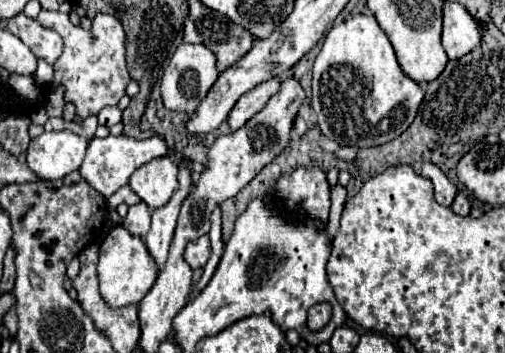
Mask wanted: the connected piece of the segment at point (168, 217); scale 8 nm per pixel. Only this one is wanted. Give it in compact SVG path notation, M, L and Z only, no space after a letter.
M179 153L177 167L179 167L179 187L177 187L177 191L173 193L171 201L165 207L155 209L151 213L151 229L145 235L145 245L147 245L149 253L153 255L153 259L157 261L159 269L167 261L167 253L169 253L173 231L175 231L175 225L177 225L177 215L179 215L179 209L181 209L181 203L185 201L185 197L189 195L189 189L193 185L191 171L187 167L187 159L181 153Z

